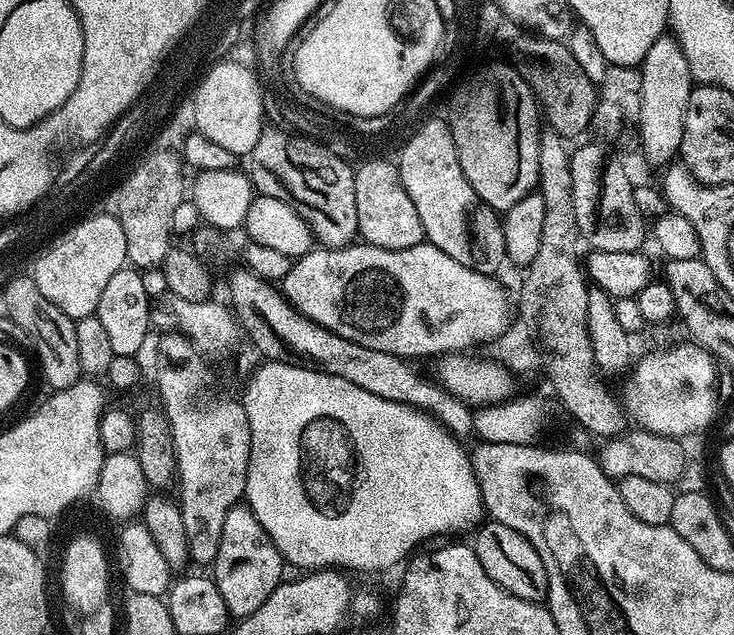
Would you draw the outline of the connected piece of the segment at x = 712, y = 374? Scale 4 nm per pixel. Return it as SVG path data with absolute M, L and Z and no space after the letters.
M692 344L680 346L668 354L656 354L652 358L644 358L635 365L636 373L632 376L632 412L641 429L654 434L662 434L673 438L681 438L692 433L699 433L702 428L716 416L714 388L716 386L716 370L718 364L711 353L704 348Z

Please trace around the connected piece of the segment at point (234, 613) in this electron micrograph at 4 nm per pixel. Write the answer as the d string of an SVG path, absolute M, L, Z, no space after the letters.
M246 506L232 508L222 526L222 538L214 565L214 579L222 594L222 602L226 602L229 617L243 618L261 608L266 598L270 598L271 592L285 579L284 568L284 557L266 530L262 530L252 511Z

